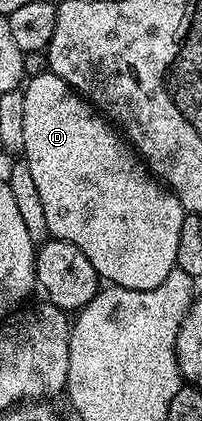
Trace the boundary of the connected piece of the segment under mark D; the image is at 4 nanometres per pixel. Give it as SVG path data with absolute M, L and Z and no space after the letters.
M52 71L41 73L41 77L30 77L26 80L22 92L25 97L25 145L22 154L25 156L29 173L33 173L33 181L37 184L37 194L45 208L45 225L48 232L56 239L77 245L77 249L81 249L81 253L89 257L89 265L97 269L100 280L125 289L157 289L157 285L161 285L161 281L165 281L165 277L169 277L169 273L176 270L177 241L181 238L181 225L185 214L181 201L148 171L146 163L132 150L128 140L79 92L61 81L61 77L57 77Z

